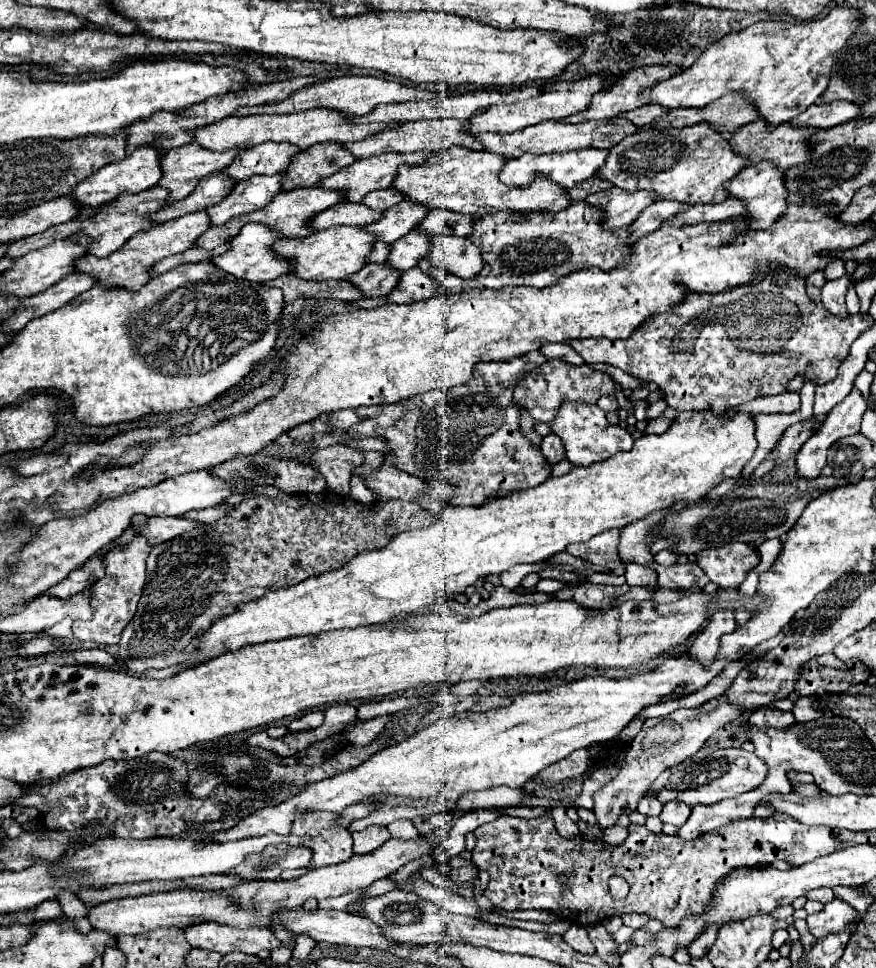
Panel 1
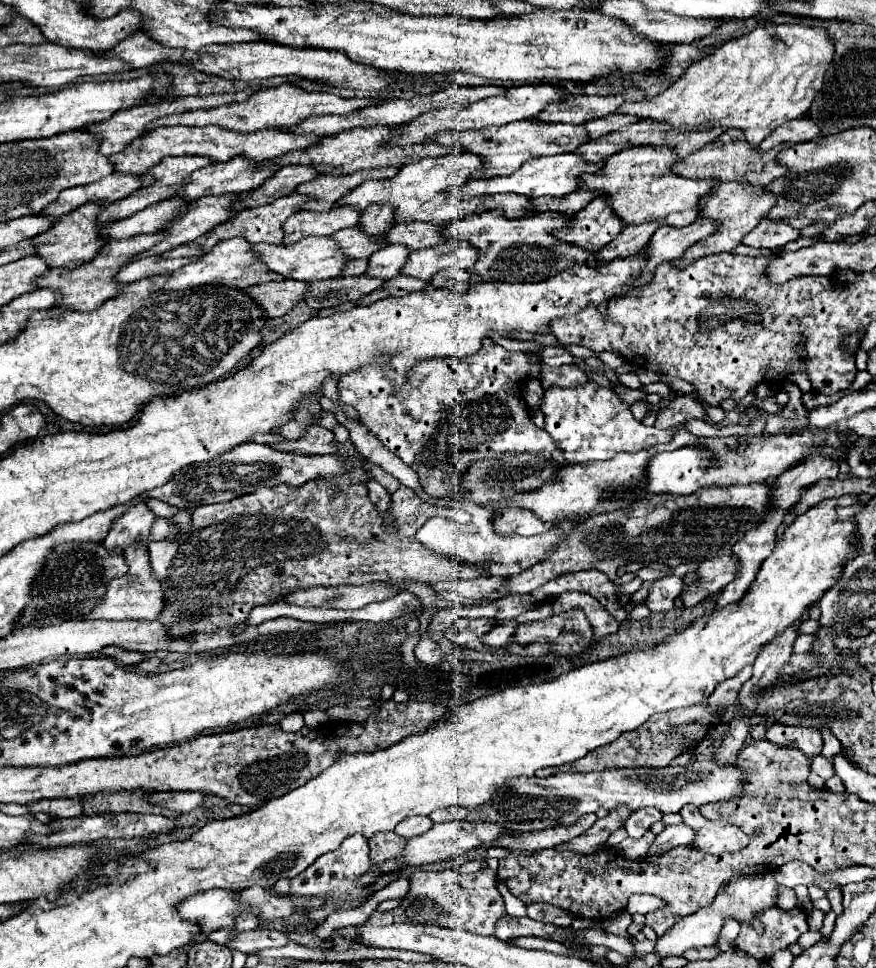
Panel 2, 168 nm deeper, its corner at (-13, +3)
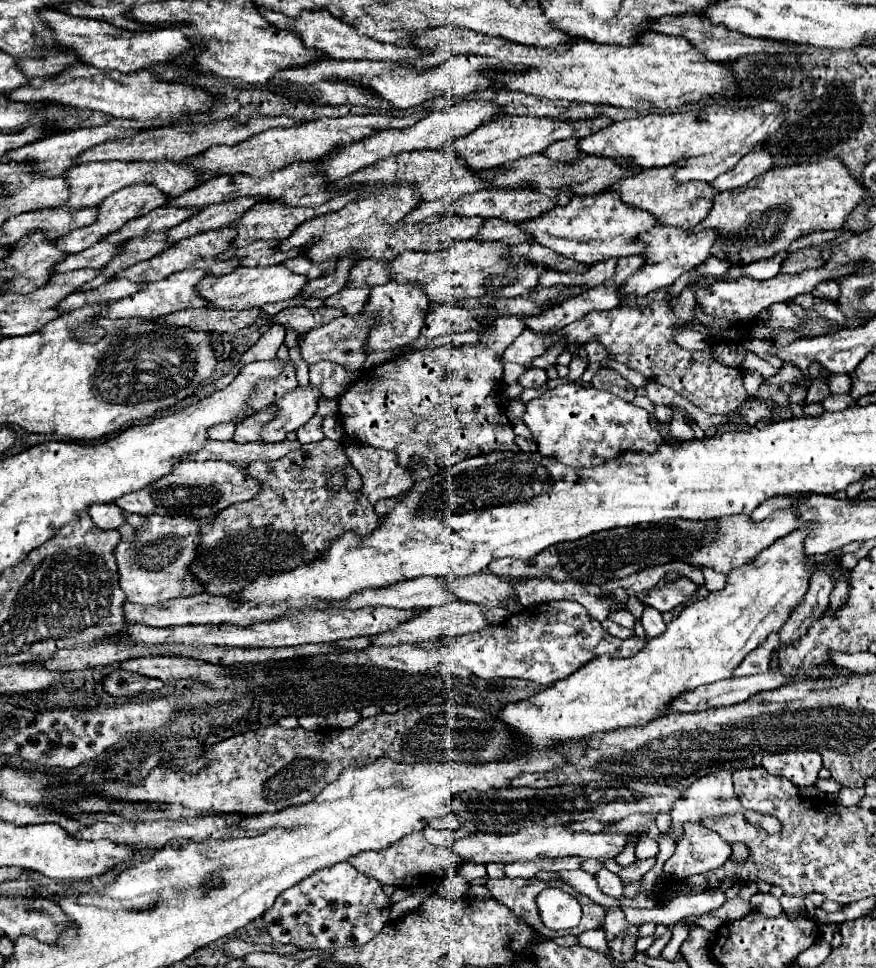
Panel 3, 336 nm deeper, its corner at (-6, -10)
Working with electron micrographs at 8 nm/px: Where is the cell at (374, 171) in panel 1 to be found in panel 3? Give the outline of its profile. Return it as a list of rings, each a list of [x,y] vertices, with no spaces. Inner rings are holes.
[[[347,192],[345,196],[339,196],[339,198],[335,198],[335,200],[327,202],[327,204],[321,204],[317,208],[299,208],[299,206],[295,208],[295,206],[287,206],[283,200],[267,200],[267,202],[255,204],[251,210],[247,210],[243,214],[243,218],[239,218],[235,222],[235,226],[237,226],[237,238],[235,238],[235,242],[237,242],[237,246],[245,246],[245,244],[249,244],[253,240],[259,240],[259,238],[263,238],[263,240],[271,240],[271,238],[283,240],[283,238],[291,236],[291,232],[297,226],[301,226],[305,220],[315,218],[315,216],[321,216],[321,214],[329,214],[333,210],[339,210],[347,202],[353,202],[357,198],[359,198],[359,192]]]

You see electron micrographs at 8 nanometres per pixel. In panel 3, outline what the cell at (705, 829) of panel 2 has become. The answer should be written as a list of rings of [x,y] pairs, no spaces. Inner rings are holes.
[[[683,824],[683,840],[665,862],[667,876],[685,878],[719,868],[731,856],[731,844],[701,824]]]

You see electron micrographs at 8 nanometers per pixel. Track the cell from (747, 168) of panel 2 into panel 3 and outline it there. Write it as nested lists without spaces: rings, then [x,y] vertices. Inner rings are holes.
[[[653,168],[651,172],[641,172],[637,176],[625,178],[611,188],[621,192],[623,202],[655,214],[659,224],[673,224],[681,228],[693,228],[705,220],[707,212],[711,212],[711,200],[719,194],[709,186],[709,182],[703,184],[699,180],[691,180],[691,184],[675,184],[675,168]]]

